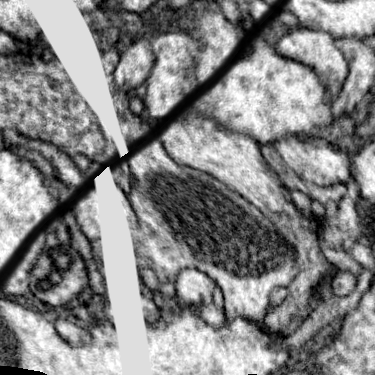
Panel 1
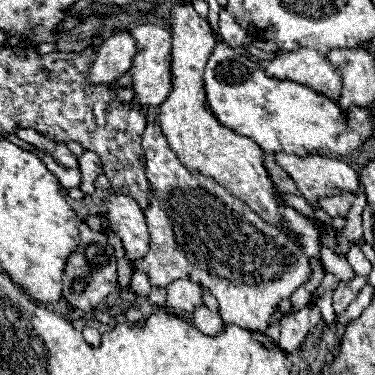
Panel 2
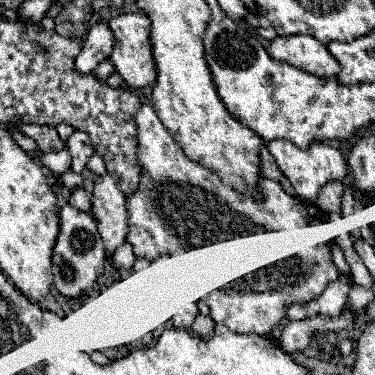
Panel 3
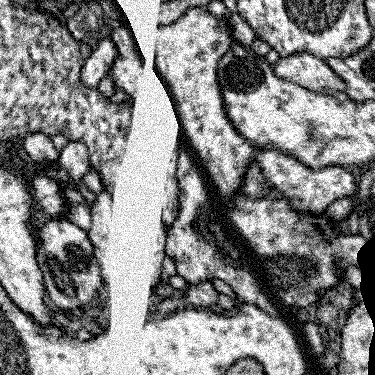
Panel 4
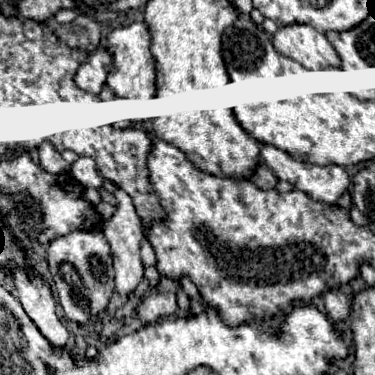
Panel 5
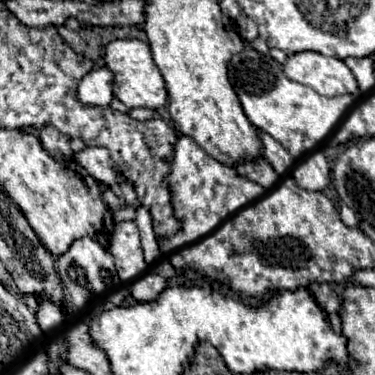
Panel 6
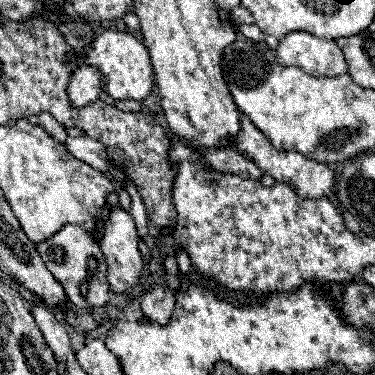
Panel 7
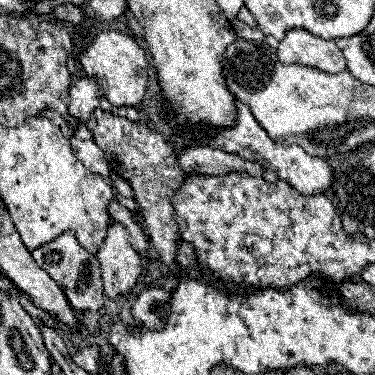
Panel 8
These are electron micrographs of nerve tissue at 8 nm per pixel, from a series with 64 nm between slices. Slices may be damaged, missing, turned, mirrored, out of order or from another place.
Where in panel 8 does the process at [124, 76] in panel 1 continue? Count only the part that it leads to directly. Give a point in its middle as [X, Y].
[85, 96]

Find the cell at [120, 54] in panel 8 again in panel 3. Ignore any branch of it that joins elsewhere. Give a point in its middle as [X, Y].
[132, 53]

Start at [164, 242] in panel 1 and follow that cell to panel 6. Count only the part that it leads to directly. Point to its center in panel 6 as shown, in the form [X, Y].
[257, 233]

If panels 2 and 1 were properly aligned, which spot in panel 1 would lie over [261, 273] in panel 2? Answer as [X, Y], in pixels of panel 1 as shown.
[264, 264]

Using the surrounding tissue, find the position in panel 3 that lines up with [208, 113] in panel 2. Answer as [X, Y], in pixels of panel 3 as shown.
[211, 104]

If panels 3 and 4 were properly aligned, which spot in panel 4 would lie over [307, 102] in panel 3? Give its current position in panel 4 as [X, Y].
[319, 123]

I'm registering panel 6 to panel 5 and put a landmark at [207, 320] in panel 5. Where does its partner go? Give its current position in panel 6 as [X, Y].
[202, 297]

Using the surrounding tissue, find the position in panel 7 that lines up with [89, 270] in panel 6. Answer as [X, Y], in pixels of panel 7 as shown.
[75, 255]

